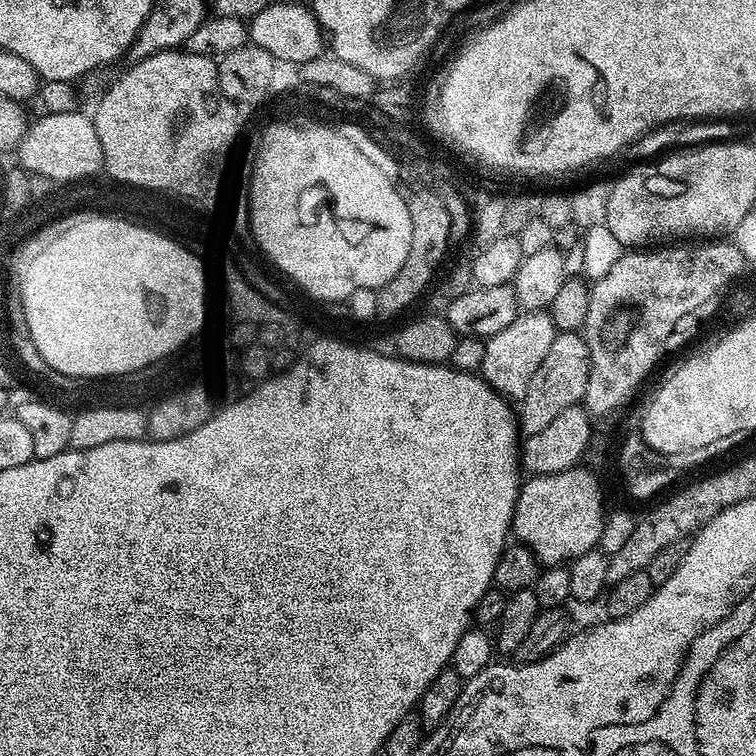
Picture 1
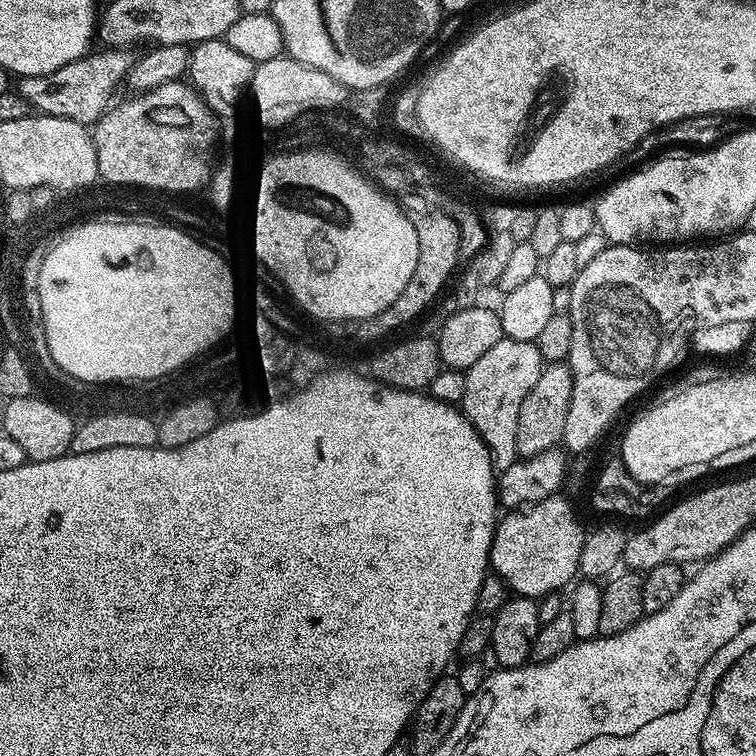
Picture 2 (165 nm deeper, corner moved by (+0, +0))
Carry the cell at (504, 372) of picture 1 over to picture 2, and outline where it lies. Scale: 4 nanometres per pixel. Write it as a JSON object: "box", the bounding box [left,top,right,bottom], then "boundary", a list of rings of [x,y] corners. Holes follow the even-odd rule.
{"box":[462,338,546,469],"boundary":[[[502,338],[474,362],[464,372],[466,378],[466,390],[462,401],[462,411],[476,429],[478,434],[486,442],[486,446],[492,455],[493,465],[497,469],[509,468],[518,458],[518,410],[522,410],[522,402],[530,390],[534,390],[534,382],[538,382],[541,370],[546,361],[540,354],[540,348],[531,340],[509,340]]]}

